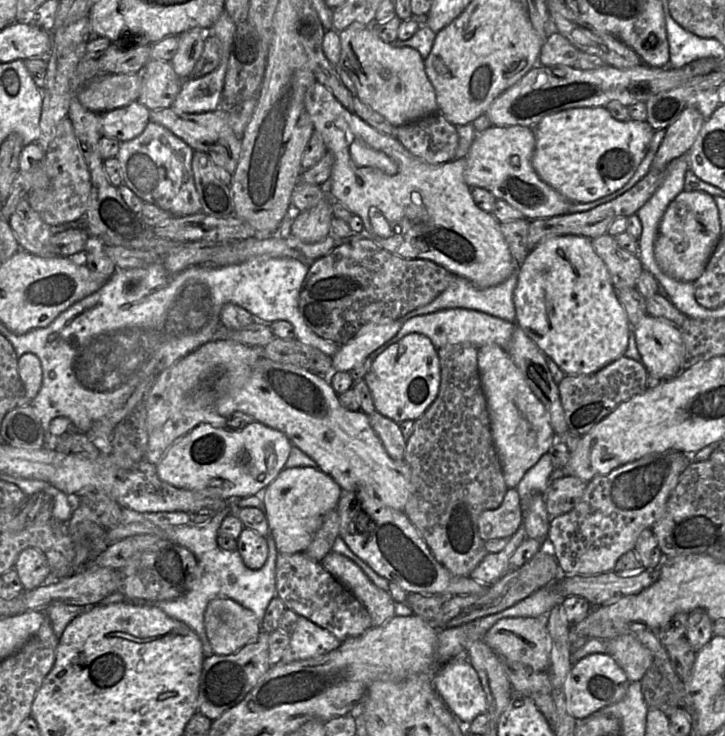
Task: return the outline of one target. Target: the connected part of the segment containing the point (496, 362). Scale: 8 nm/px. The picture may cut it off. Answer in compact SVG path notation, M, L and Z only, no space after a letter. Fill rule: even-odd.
M495 343L483 345L478 349L477 362L492 440L504 480L508 488L516 489L526 472L549 451L557 437L545 406L532 392L506 350Z

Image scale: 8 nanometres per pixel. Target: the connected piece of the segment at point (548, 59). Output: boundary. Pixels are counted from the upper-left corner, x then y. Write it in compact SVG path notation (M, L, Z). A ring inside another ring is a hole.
M560 33L547 37L542 45L539 63L545 66L565 65L574 67L580 50Z

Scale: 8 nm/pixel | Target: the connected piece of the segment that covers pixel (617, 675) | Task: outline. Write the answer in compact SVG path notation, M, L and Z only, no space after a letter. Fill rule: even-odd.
M595 653L585 656L572 666L566 685L568 712L576 720L584 719L622 700L630 683L624 670L609 654Z

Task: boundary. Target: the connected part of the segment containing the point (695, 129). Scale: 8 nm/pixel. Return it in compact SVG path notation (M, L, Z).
M686 106L677 120L667 128L650 171L665 169L673 159L688 153L705 121L695 107Z

